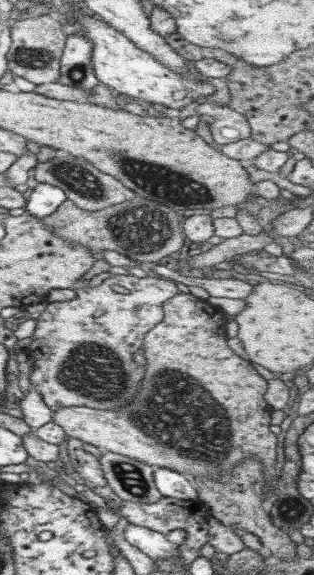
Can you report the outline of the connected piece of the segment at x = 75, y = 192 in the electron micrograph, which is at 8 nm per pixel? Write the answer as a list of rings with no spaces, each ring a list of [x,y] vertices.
[[[55,150],[51,160],[37,162],[34,168],[34,180],[37,181],[37,184],[49,184],[59,188],[64,193],[66,200],[83,211],[99,211],[137,198],[135,193],[125,188],[113,176],[101,173],[86,160],[71,156],[67,151]]]

